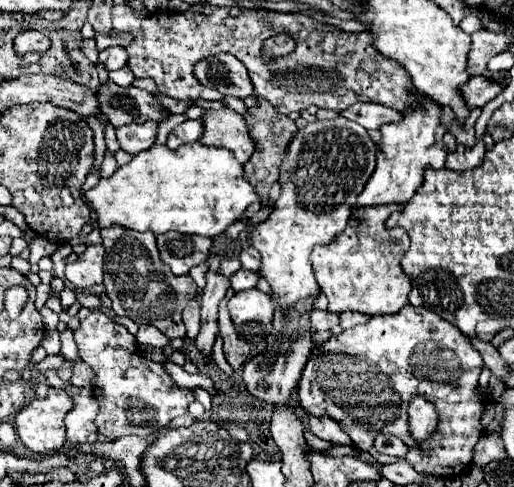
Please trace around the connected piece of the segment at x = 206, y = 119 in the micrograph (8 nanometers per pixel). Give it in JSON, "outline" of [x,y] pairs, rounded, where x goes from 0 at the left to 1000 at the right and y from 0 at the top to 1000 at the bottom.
{"outline":[[[442,220],[430,224],[399,224],[395,228],[395,277],[387,285],[391,298],[407,298],[407,302],[438,302],[446,310],[453,310],[457,326],[473,339],[488,314],[496,294],[488,290],[484,273],[481,273],[481,257],[477,244]]]}

